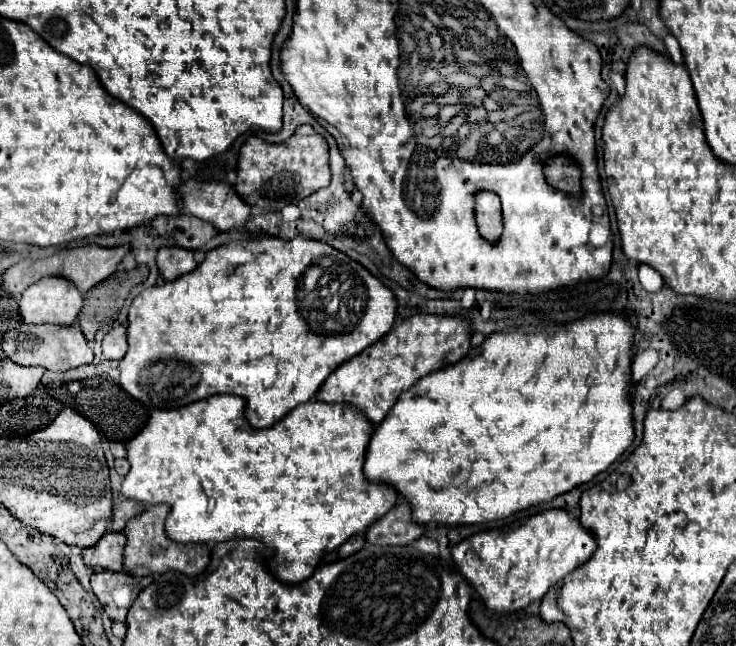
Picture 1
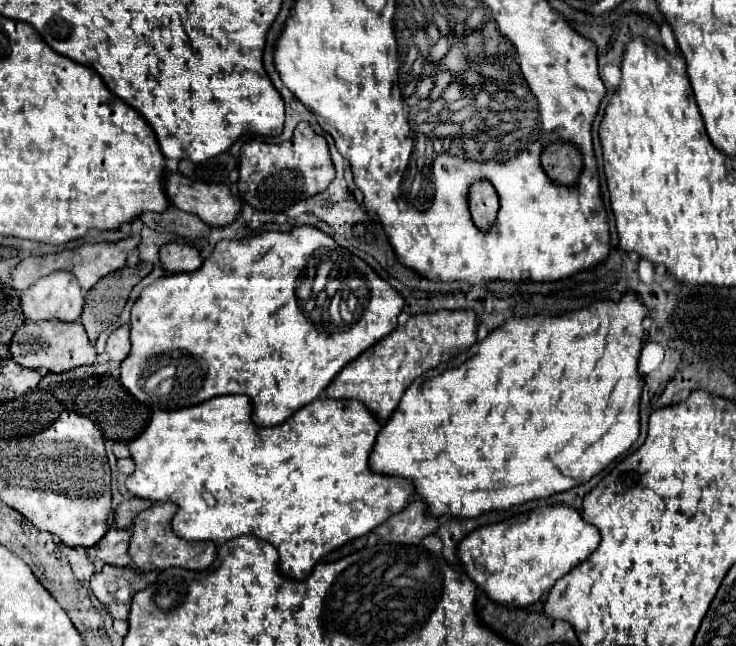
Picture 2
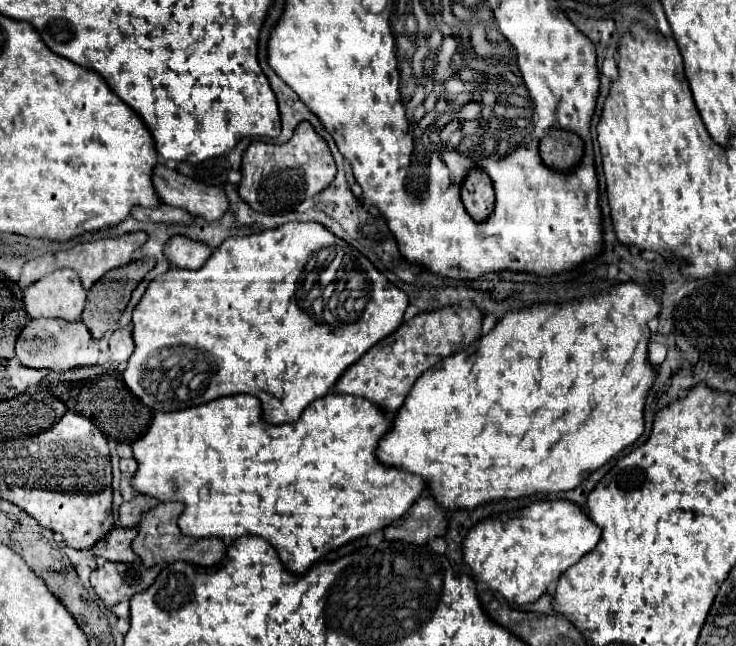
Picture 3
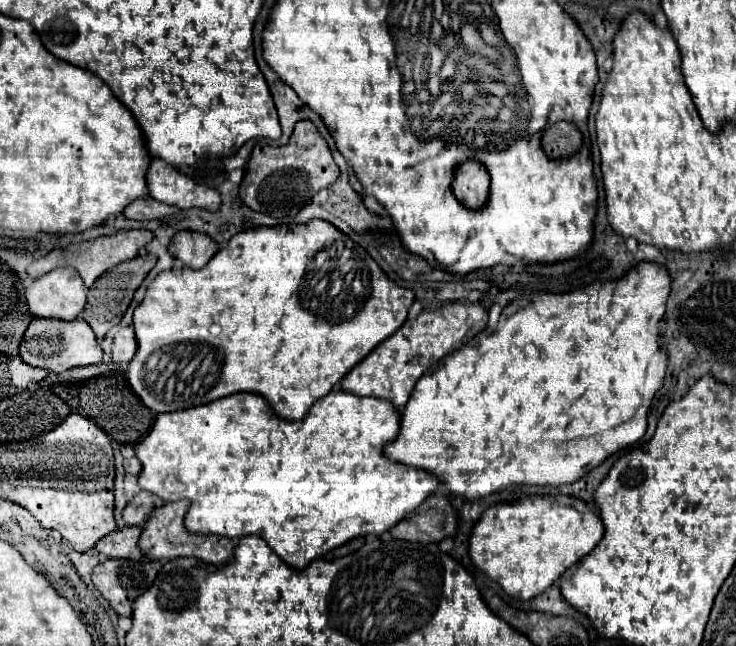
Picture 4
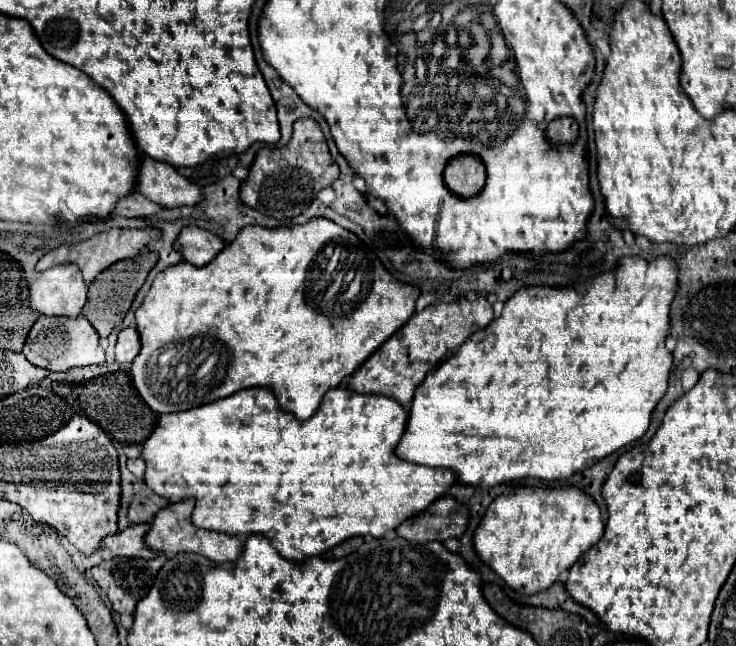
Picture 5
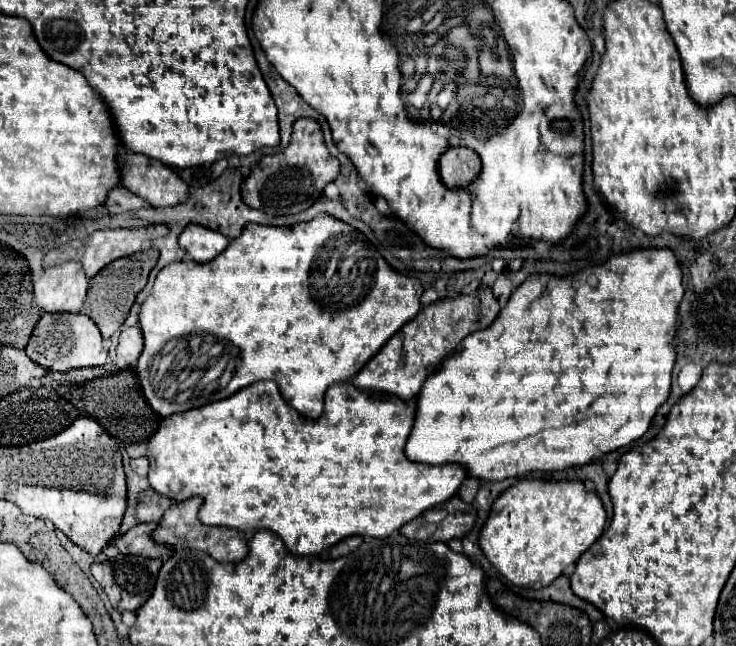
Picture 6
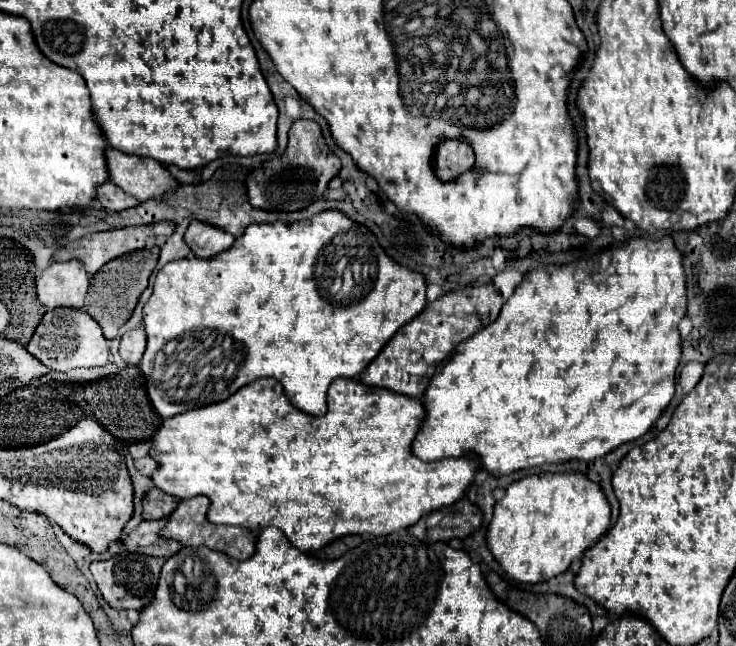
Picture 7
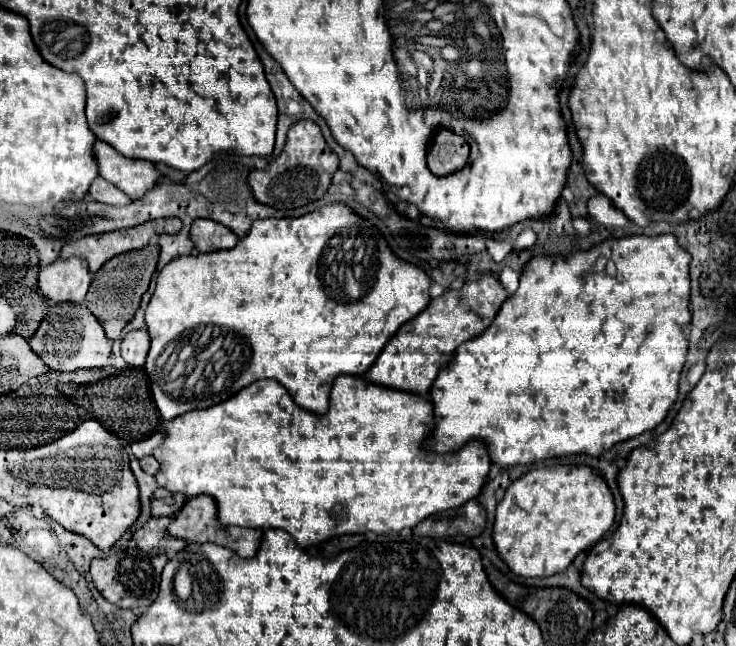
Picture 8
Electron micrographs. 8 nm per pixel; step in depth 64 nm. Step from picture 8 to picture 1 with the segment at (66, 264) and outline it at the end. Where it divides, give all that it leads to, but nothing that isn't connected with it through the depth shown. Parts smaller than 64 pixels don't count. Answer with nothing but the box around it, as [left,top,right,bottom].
[18,278,82,326]

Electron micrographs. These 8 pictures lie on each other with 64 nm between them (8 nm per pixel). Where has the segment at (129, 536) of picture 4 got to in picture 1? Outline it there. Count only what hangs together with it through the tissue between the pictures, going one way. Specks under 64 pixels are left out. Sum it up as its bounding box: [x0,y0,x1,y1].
[82,532,126,572]

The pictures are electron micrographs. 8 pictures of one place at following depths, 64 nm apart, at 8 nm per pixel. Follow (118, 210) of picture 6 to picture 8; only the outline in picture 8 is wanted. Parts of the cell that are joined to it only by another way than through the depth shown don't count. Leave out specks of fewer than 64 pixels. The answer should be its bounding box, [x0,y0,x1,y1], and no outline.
[90,178,132,206]

